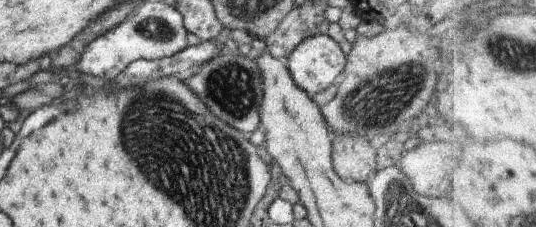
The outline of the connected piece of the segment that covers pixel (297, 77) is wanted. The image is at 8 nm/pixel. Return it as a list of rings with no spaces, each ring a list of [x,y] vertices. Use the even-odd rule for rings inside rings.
[[[317,34],[301,40],[284,62],[293,83],[311,96],[338,79],[344,57],[330,36]]]

